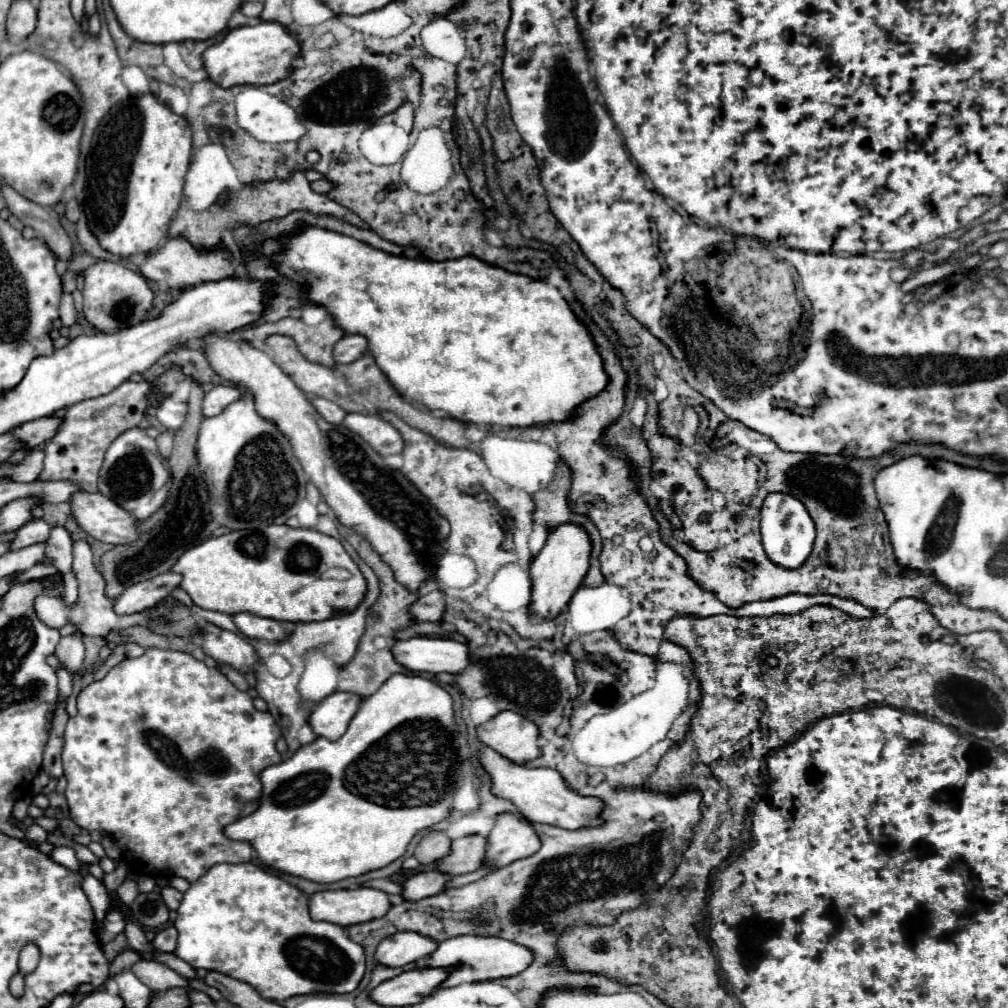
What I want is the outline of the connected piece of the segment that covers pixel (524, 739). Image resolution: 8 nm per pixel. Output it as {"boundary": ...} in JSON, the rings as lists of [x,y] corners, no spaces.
{"boundary":[[[500,712],[476,728],[482,744],[514,764],[526,764],[540,756],[538,726],[516,712]]]}

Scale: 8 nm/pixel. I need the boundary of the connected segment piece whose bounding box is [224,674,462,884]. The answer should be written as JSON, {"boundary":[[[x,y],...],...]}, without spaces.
{"boundary":[[[406,674],[392,676],[390,680],[386,680],[378,688],[378,692],[374,692],[374,696],[360,702],[358,712],[350,720],[346,732],[336,742],[330,742],[326,738],[316,738],[314,742],[310,742],[306,746],[300,746],[288,760],[282,760],[274,766],[264,768],[260,772],[262,796],[258,800],[258,808],[252,814],[248,814],[244,818],[238,818],[236,822],[228,824],[224,828],[224,834],[230,840],[248,842],[252,846],[252,850],[258,854],[258,860],[260,860],[262,866],[274,868],[274,870],[290,874],[290,876],[306,878],[306,880],[312,880],[312,882],[318,882],[318,884],[330,884],[330,882],[338,882],[338,880],[350,878],[350,876],[362,876],[362,874],[368,874],[372,870],[384,868],[406,852],[406,846],[410,844],[410,840],[418,832],[432,828],[436,822],[444,820],[450,814],[450,802],[454,798],[454,792],[462,784],[462,772],[460,772],[460,766],[458,766],[456,748],[450,744],[450,738],[444,736],[444,730],[456,730],[450,694],[444,692],[434,680],[428,680],[428,678],[422,678],[422,676],[406,676]]]}

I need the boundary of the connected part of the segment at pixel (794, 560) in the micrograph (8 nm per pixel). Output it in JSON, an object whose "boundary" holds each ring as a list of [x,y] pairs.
{"boundary":[[[774,492],[764,500],[762,514],[760,514],[760,534],[762,534],[762,546],[766,556],[774,564],[794,570],[794,568],[800,568],[812,552],[814,522],[810,520],[810,514],[806,512],[800,500],[796,500],[790,494]]]}

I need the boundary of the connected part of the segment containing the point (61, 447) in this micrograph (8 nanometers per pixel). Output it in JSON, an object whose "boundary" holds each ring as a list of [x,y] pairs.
{"boundary":[[[126,380],[110,394],[82,400],[70,406],[62,418],[58,432],[44,444],[44,470],[40,472],[38,480],[70,480],[86,492],[98,490],[98,472],[102,468],[102,460],[106,448],[126,430],[140,426],[146,414],[144,400],[148,398],[152,384],[132,382]]]}

